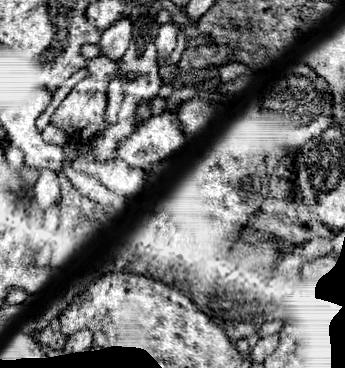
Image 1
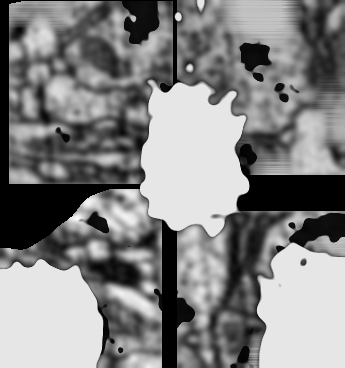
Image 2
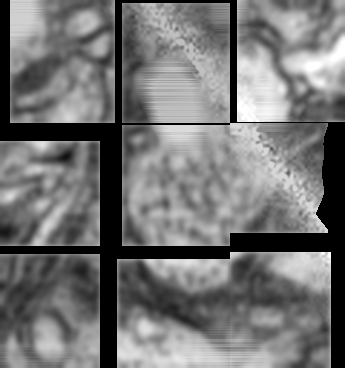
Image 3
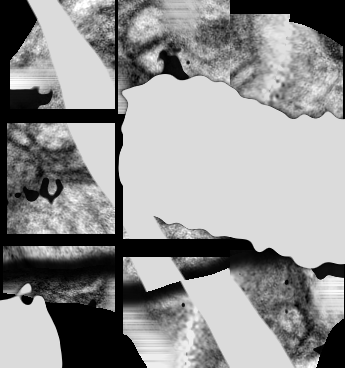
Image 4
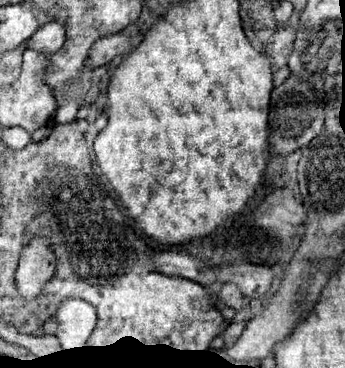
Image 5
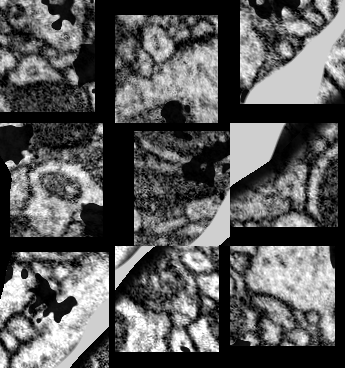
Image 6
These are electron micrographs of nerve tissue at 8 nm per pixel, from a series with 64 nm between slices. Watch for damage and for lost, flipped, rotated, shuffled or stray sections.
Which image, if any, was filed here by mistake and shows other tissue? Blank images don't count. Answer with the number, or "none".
6

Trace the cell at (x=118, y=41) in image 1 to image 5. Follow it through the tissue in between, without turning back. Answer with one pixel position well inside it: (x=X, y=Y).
(x=49, y=39)

